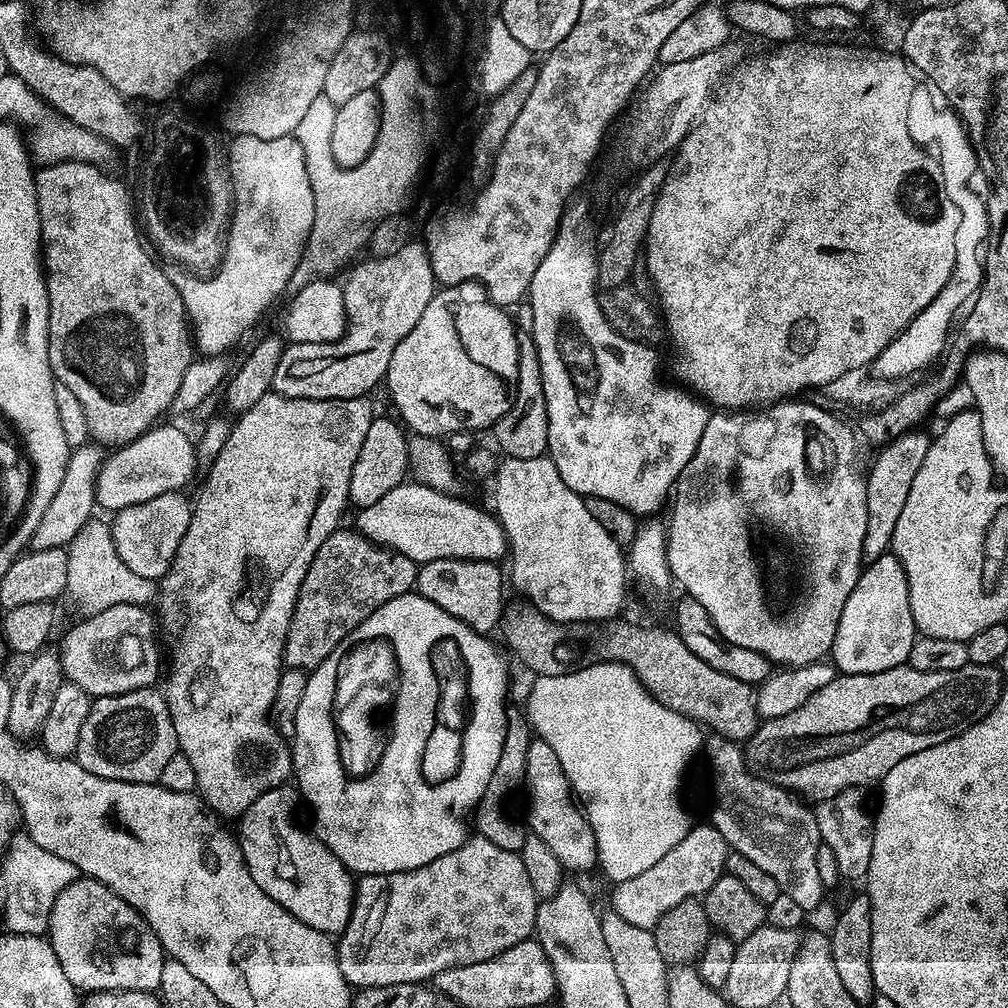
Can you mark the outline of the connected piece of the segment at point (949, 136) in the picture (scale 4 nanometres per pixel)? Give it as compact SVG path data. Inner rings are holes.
M916 92L912 99L911 121L916 128L917 134L925 136L929 141L940 141L944 153L944 170L947 172L946 192L950 193L956 204L960 204L960 208L964 210L964 220L970 222L963 223L961 236L977 236L981 241L988 234L988 210L986 200L983 195L979 196L968 183L972 180L972 175L977 175L978 165L976 162L976 151L972 149L972 144L968 140L968 131L964 129L964 123L955 112L947 107L936 105L937 97L929 92ZM974 216L974 218L972 218ZM974 220L974 222L972 222ZM974 232L974 234L968 234Z

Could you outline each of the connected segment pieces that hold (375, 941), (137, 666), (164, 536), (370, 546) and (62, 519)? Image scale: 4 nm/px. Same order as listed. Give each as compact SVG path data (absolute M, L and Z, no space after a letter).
M479 834L469 835L458 850L434 858L426 866L418 866L418 870L360 876L355 886L356 901L352 904L350 922L339 933L336 957L348 984L356 990L422 984L442 974L442 970L486 962L486 958L518 946L518 942L529 939L536 931L538 899L521 853L502 850Z
M139 604L110 606L110 610L85 616L79 622L81 624L74 625L58 645L65 681L95 698L150 688L157 683L156 679L161 679L162 648L158 643L158 624L147 607Z
M167 492L158 494L158 498L150 498L150 502L138 502L138 506L126 506L126 510L116 512L113 520L110 520L112 529L112 541L114 550L118 550L118 558L139 574L141 578L150 578L159 582L172 568L174 558L178 554L178 548L182 546L182 538L186 538L186 528L190 526L192 517L192 504L184 492Z
M337 530L318 546L306 578L298 590L298 602L286 634L284 663L289 668L311 670L318 667L358 625L390 598L413 591L418 565L402 554L382 548L355 530Z
M87 442L80 447L71 449L66 474L62 474L62 486L54 493L50 506L46 506L46 514L38 526L30 529L31 550L54 550L55 548L67 548L68 544L93 519L92 507L96 504L96 471L100 468L104 456L101 445L95 442Z

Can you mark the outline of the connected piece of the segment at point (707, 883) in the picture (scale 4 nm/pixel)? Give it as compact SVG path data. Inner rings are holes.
M704 822L697 828L696 825L689 827L686 838L682 838L682 842L678 842L678 846L674 846L674 850L669 850L663 858L654 862L654 866L650 866L650 870L642 870L642 874L634 874L634 878L621 880L613 887L616 889L612 892L611 911L617 912L633 926L655 929L656 923L667 912L674 910L674 906L678 906L678 902L703 897L706 892L710 891L720 876L726 872L729 851L726 840L722 838L722 834L716 828L712 827L711 823Z

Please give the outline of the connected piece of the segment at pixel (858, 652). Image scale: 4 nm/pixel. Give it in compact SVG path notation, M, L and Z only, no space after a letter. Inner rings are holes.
M891 554L879 556L861 571L854 590L850 590L850 598L846 598L846 606L842 606L842 618L838 618L838 630L834 634L830 660L840 674L878 674L899 664L907 664L910 646L914 646L917 635L914 614L910 610L910 590L906 574L902 570L902 562L898 562L898 558Z

